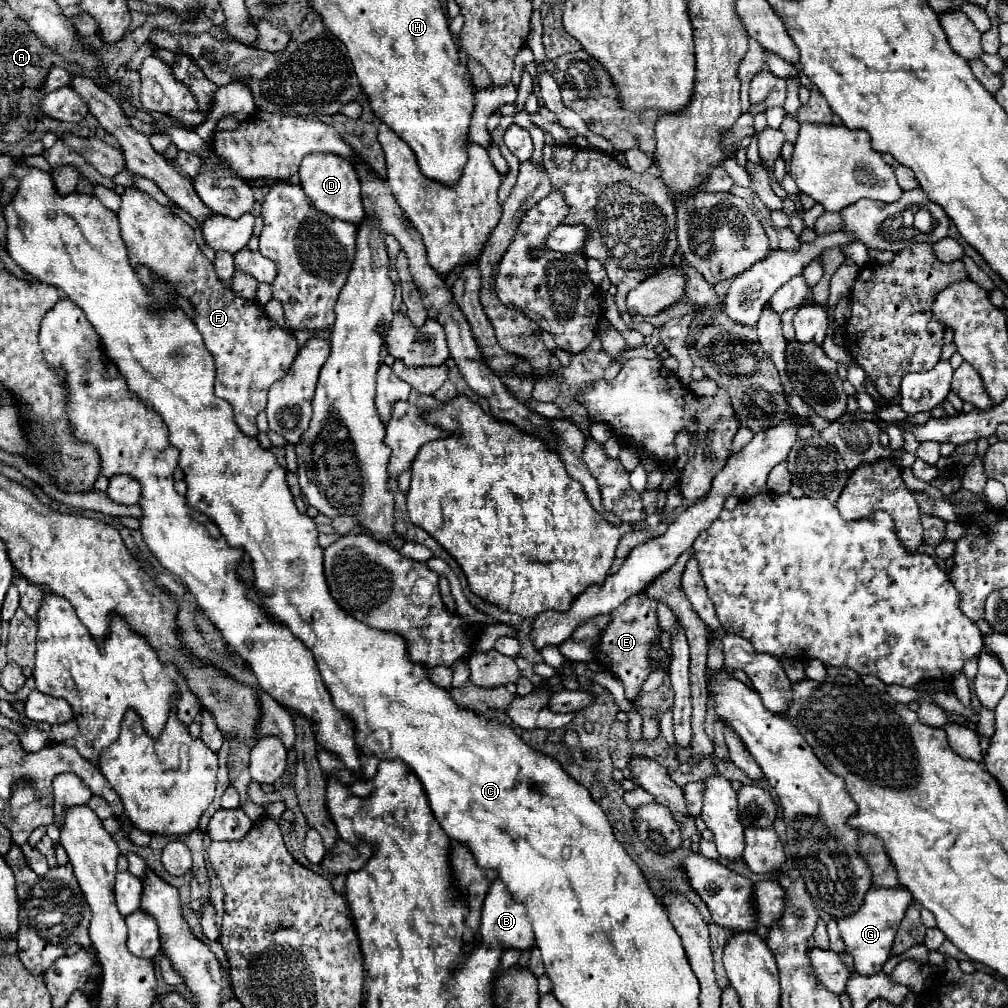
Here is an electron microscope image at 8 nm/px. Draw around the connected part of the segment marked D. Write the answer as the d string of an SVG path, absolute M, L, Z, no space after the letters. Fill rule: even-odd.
M315 154L315 156L305 156L299 168L299 178L301 178L301 188L313 202L313 206L321 212L325 212L331 218L339 218L345 222L359 224L365 216L363 204L361 204L361 184L359 176L355 176L355 166L335 154Z

